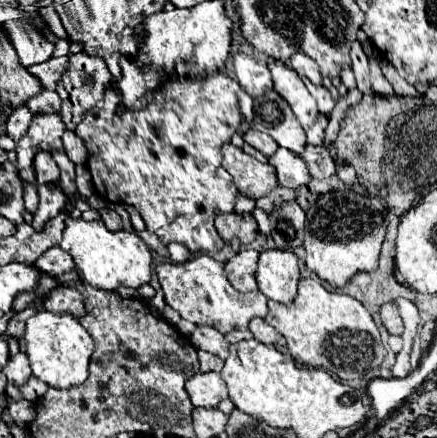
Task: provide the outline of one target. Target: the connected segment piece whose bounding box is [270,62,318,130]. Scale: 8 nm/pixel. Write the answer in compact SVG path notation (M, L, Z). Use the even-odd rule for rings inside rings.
M272 62L270 72L274 80L274 90L290 104L302 128L304 130L310 128L318 116L318 106L314 96L308 92L306 84L302 82L302 78L294 70L286 68L282 62Z

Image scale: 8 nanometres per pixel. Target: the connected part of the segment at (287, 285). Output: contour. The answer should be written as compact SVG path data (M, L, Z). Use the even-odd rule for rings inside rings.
M266 250L260 254L256 284L258 290L268 298L282 304L292 304L296 296L300 270L294 252Z

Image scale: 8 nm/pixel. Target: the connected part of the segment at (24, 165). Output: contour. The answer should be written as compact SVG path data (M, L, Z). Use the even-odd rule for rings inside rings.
M38 114L32 118L28 132L16 146L16 174L20 180L34 182L34 156L36 152L54 152L56 148L62 148L62 134L66 132L66 126L58 114Z

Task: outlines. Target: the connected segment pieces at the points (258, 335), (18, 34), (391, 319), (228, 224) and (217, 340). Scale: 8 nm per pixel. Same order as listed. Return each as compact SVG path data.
M254 318L254 320L250 322L250 332L254 334L254 338L256 338L258 342L262 342L262 344L266 344L266 346L280 342L280 338L282 338L280 332L274 330L272 326L268 326L262 318Z
M10 20L6 22L8 36L20 56L22 66L34 66L52 58L54 44L48 42L40 30L36 30L26 20Z
M384 304L380 308L380 316L382 316L382 324L388 328L390 334L398 334L402 330L400 316L398 316L398 310L394 304Z
M236 212L220 214L216 216L214 226L226 244L230 244L234 238L240 240L240 244L250 244L258 234L256 220L250 214L248 216L238 216Z
M196 326L194 334L190 336L190 342L194 344L194 348L216 354L218 358L226 360L228 358L228 340L212 326Z

